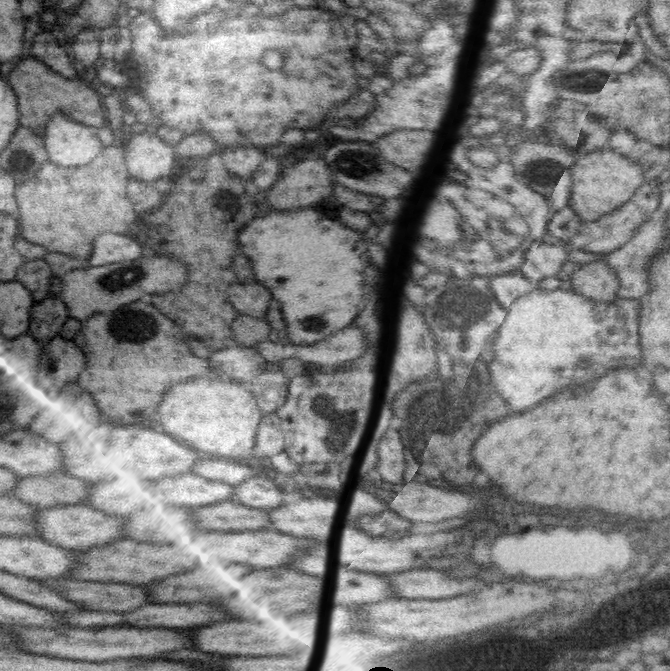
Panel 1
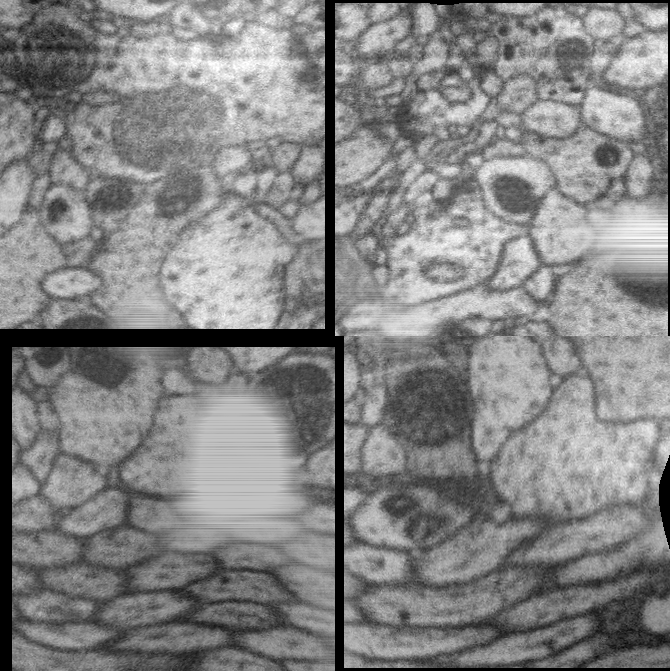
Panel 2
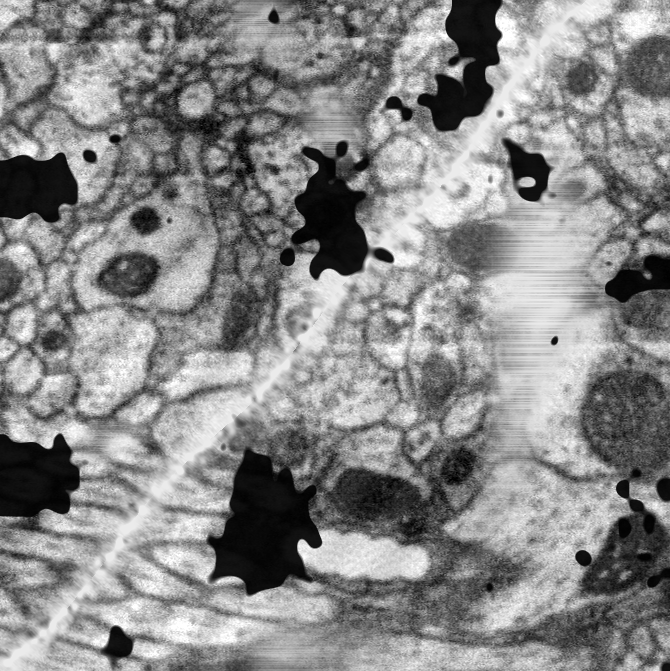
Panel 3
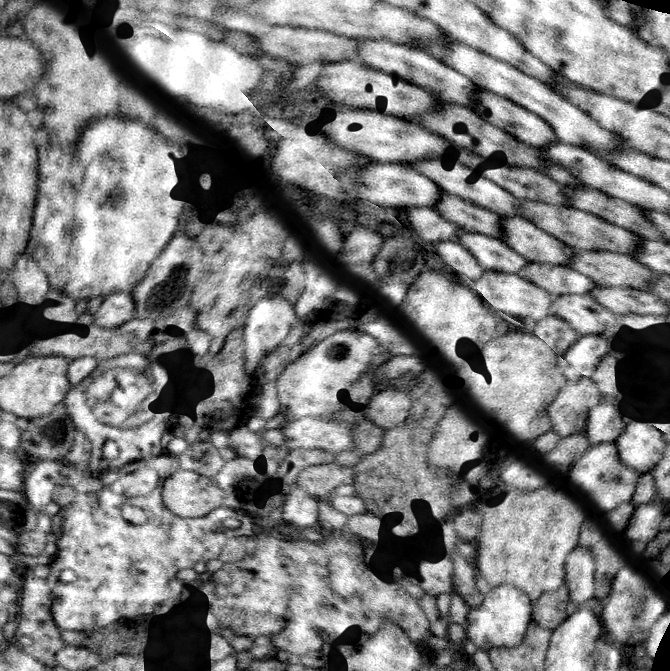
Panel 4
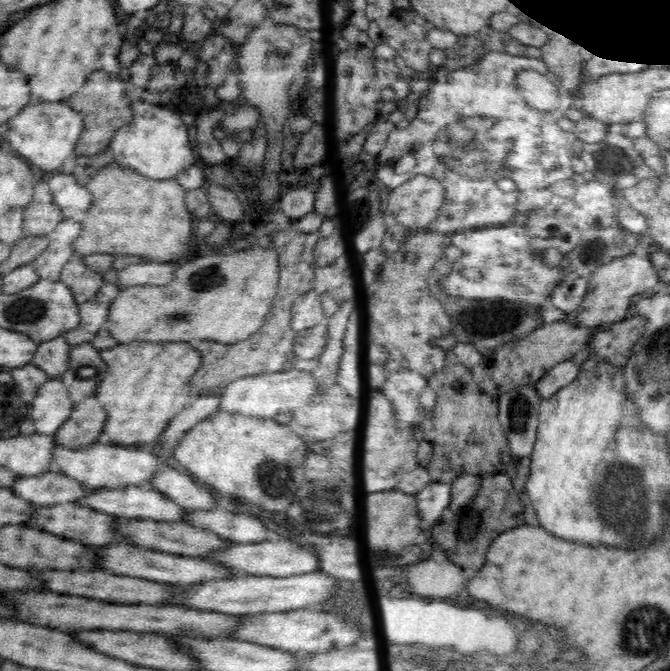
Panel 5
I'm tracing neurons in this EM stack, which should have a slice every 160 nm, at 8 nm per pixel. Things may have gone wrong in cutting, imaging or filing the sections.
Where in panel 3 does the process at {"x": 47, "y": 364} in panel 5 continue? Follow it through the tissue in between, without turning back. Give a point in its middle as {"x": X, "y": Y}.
{"x": 22, "y": 322}

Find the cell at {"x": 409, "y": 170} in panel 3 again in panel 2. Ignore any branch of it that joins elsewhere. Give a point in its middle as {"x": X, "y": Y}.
{"x": 357, "y": 158}

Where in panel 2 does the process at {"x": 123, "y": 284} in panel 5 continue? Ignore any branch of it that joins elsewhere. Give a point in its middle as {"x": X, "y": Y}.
{"x": 70, "y": 283}

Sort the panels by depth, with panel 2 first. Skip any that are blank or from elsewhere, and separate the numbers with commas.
2, 1, 4, 5, 3

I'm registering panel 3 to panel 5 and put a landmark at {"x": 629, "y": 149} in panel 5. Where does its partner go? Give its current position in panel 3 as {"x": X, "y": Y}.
{"x": 602, "y": 68}

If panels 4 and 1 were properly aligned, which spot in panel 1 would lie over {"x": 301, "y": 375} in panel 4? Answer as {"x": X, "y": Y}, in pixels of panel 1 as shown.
{"x": 346, "y": 295}

